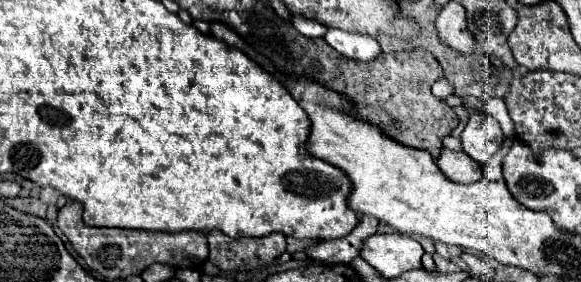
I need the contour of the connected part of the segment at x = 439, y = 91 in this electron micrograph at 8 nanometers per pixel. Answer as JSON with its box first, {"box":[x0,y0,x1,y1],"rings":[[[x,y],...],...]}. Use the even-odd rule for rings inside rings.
{"box":[432,80,454,98],"rings":[[[438,80],[434,86],[432,86],[432,94],[436,98],[448,98],[450,94],[454,94],[454,86],[448,82],[448,80]]]}

